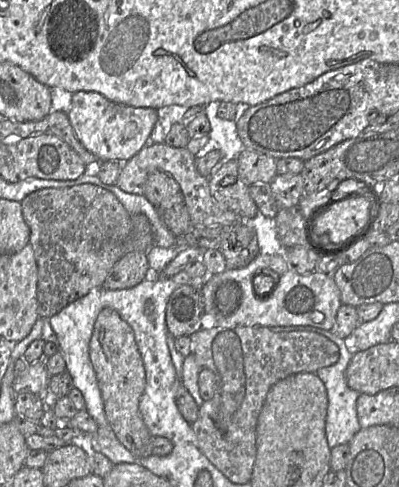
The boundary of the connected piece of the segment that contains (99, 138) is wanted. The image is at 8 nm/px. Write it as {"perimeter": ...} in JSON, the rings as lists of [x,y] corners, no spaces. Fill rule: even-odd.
{"perimeter":[[[92,91],[73,93],[71,107],[66,114],[77,139],[100,162],[130,160],[144,146],[149,145],[150,134],[158,121],[154,108],[117,104]]]}

